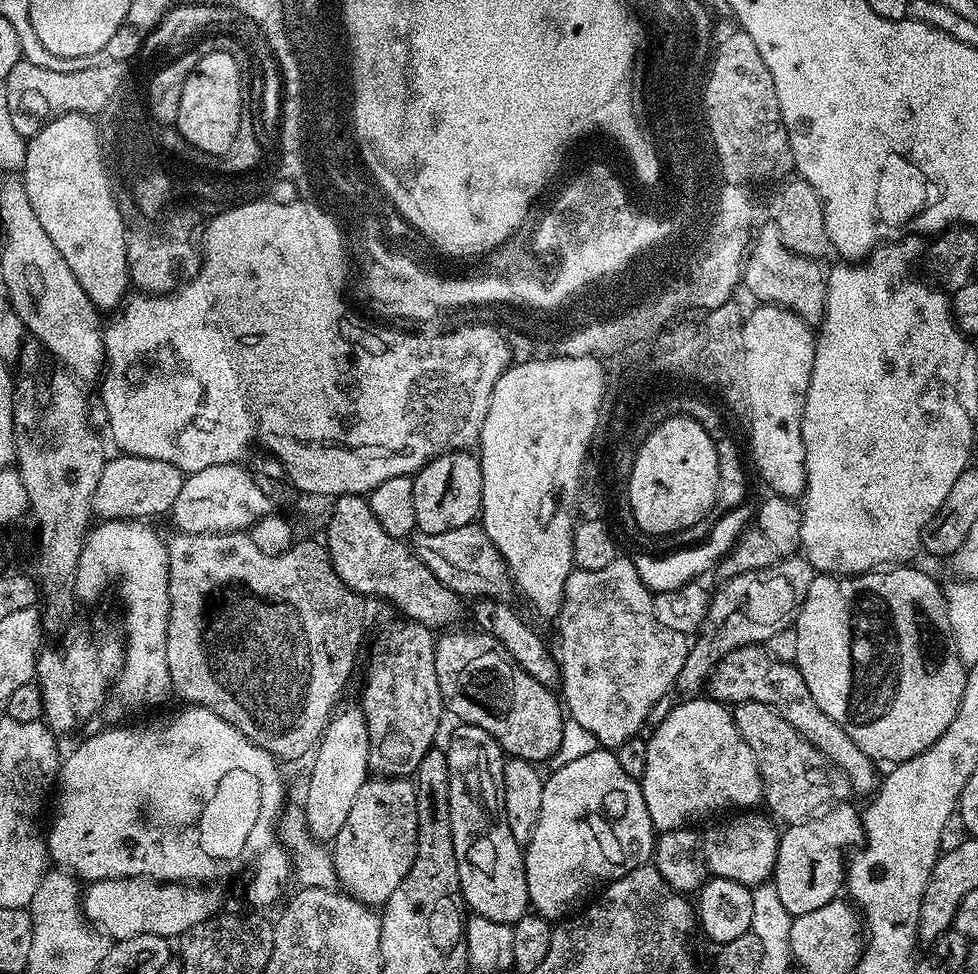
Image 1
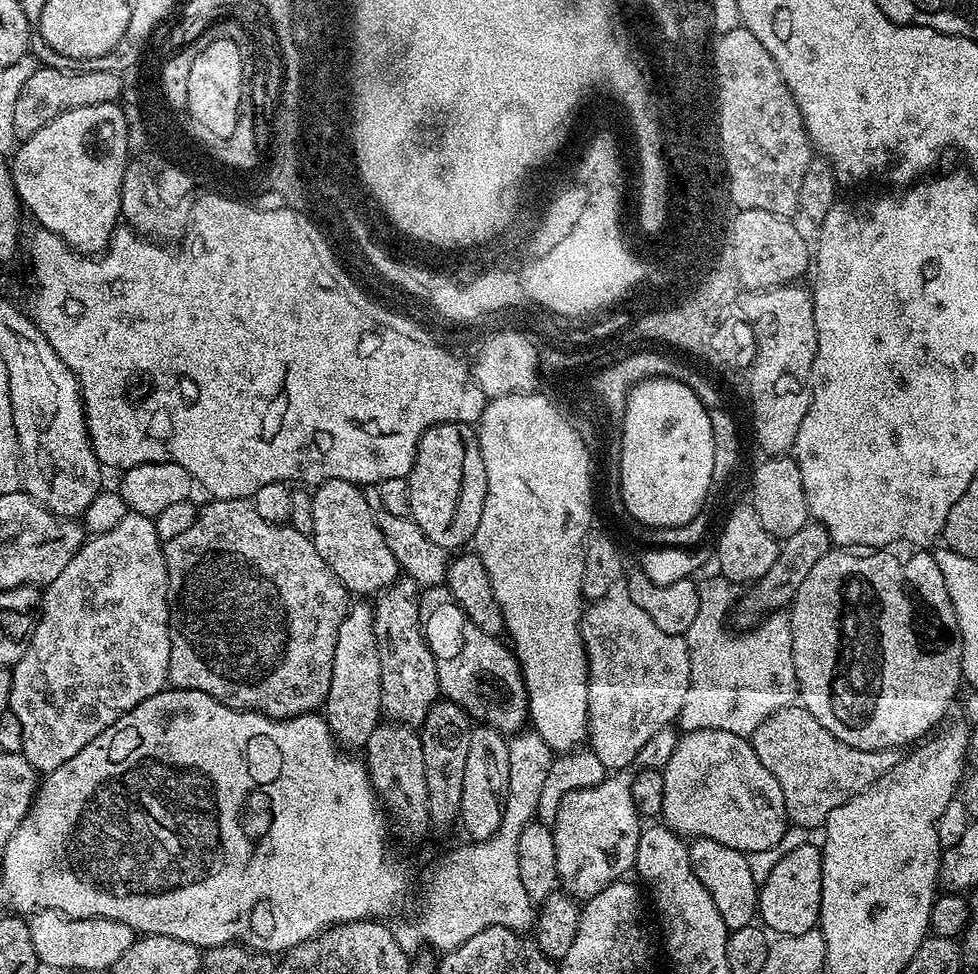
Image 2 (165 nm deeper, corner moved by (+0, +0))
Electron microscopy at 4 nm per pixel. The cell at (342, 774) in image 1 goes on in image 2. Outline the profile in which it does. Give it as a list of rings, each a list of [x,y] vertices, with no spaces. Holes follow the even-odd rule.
[[[368,602],[356,603],[349,607],[342,620],[342,626],[338,628],[330,694],[325,698],[322,709],[337,745],[348,750],[363,749],[370,734],[374,734],[374,730],[382,723],[382,679],[379,677],[381,667],[375,642],[373,605]]]

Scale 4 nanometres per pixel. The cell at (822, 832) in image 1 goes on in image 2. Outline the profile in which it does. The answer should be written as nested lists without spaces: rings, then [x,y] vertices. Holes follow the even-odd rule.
[[[809,842],[792,849],[771,871],[769,878],[758,888],[758,916],[763,927],[776,936],[806,934],[806,930],[817,927],[822,906],[822,852],[815,843]]]

